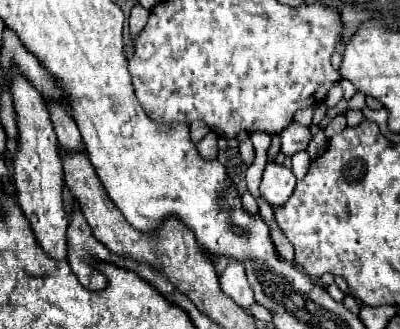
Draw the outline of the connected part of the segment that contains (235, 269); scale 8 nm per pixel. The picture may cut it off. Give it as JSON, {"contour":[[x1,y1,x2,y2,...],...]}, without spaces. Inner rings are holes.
{"contour":[[230,262,226,266,226,270,220,274,220,288,242,308,250,308,252,304,256,304,254,292,246,278,246,270,240,262]]}

